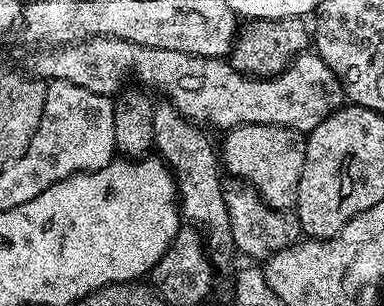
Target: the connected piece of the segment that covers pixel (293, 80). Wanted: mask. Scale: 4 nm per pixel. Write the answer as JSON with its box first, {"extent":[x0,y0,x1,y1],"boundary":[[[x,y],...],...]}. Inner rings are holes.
{"extent":[35,37,343,132],"boundary":[[[111,37],[86,38],[83,42],[62,44],[38,54],[41,54],[37,58],[37,71],[35,71],[38,79],[79,84],[79,88],[87,88],[87,92],[113,96],[126,85],[125,77],[134,74],[142,82],[138,82],[142,87],[154,86],[159,93],[166,94],[164,97],[167,102],[177,109],[182,117],[196,124],[204,124],[206,127],[218,126],[221,132],[228,132],[234,126],[251,124],[289,126],[293,130],[308,132],[314,130],[330,110],[338,110],[343,104],[341,82],[316,52],[300,54],[286,70],[274,78],[254,78],[240,74],[225,58],[200,58],[194,54],[140,46],[134,42]]]}

